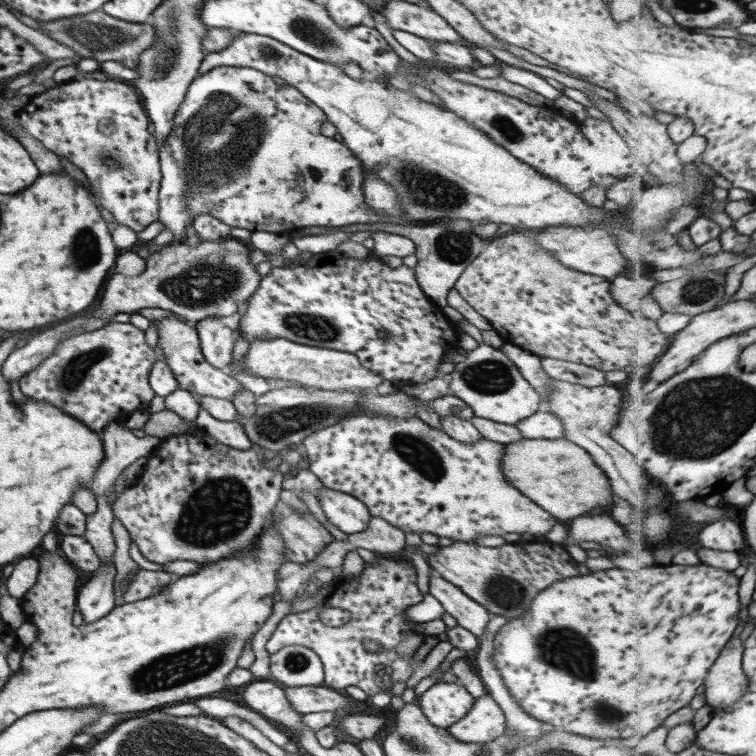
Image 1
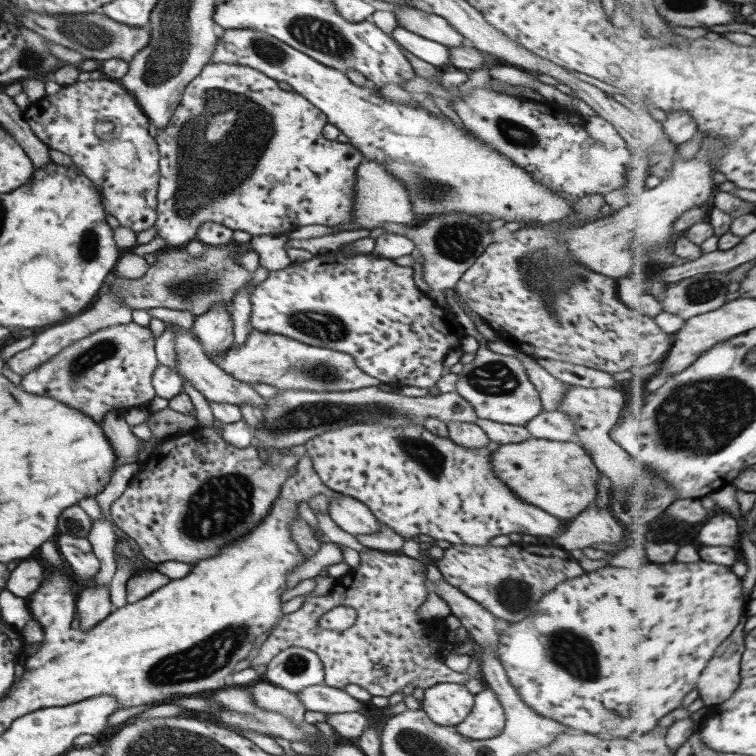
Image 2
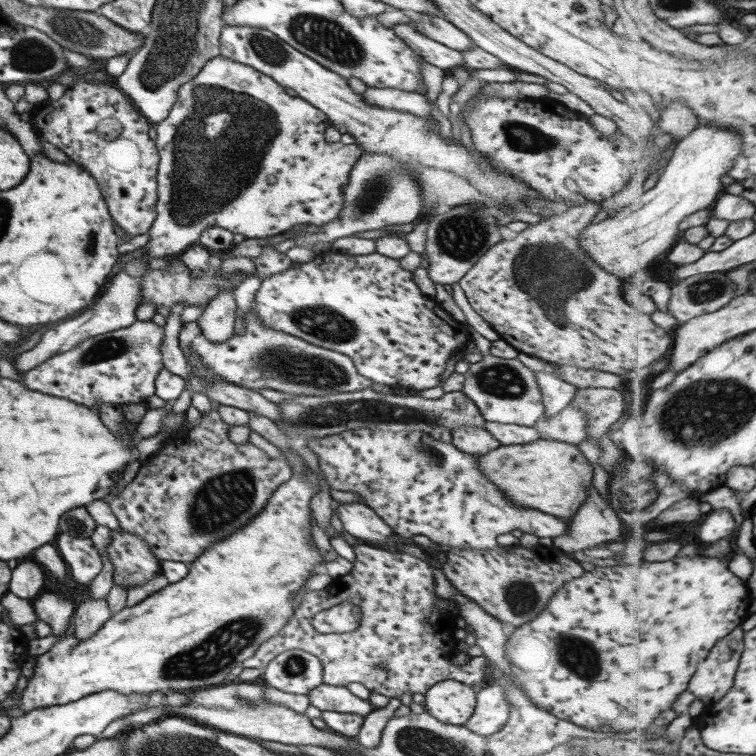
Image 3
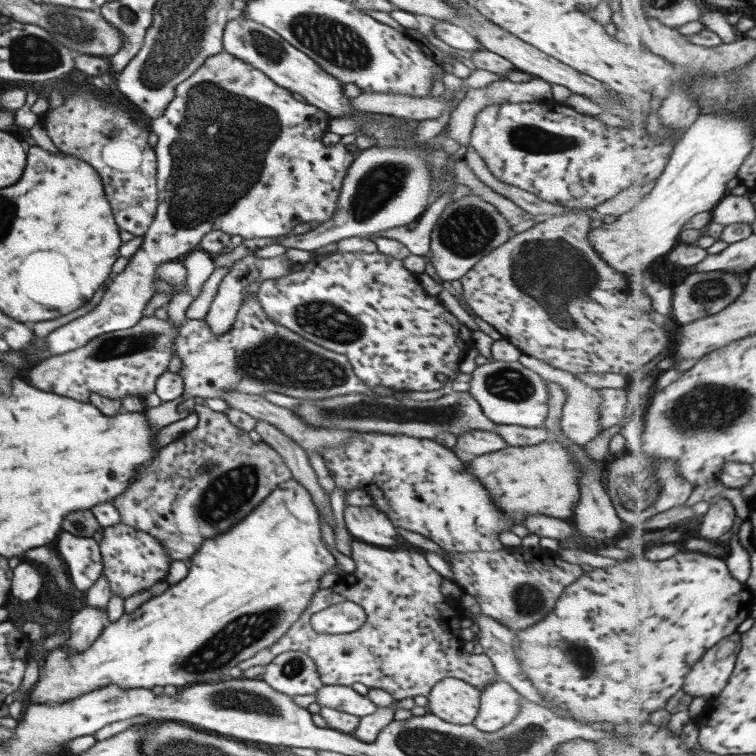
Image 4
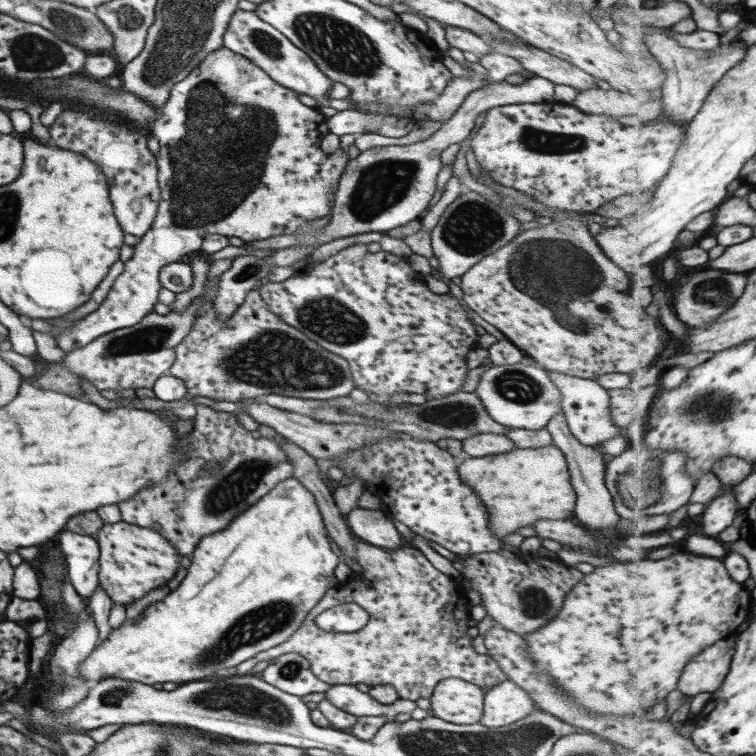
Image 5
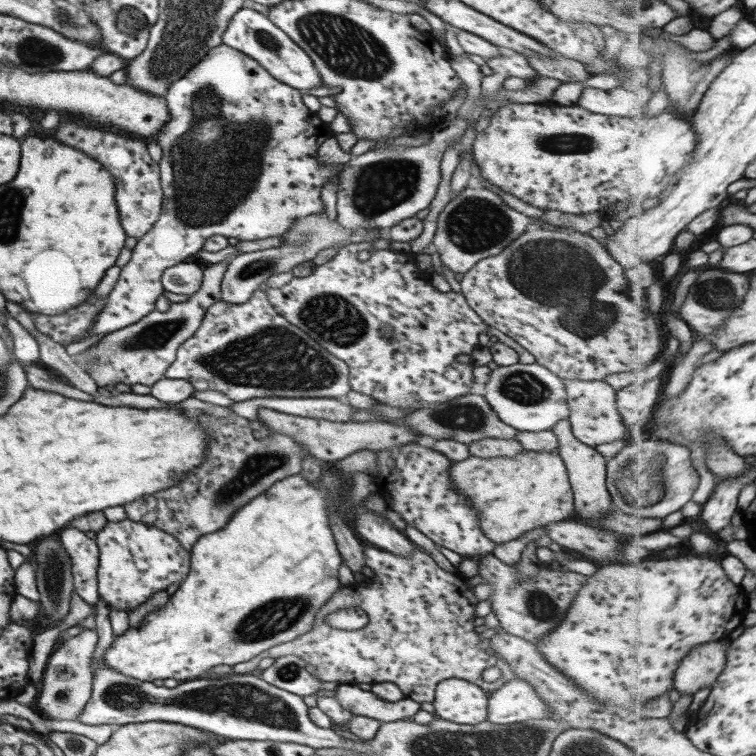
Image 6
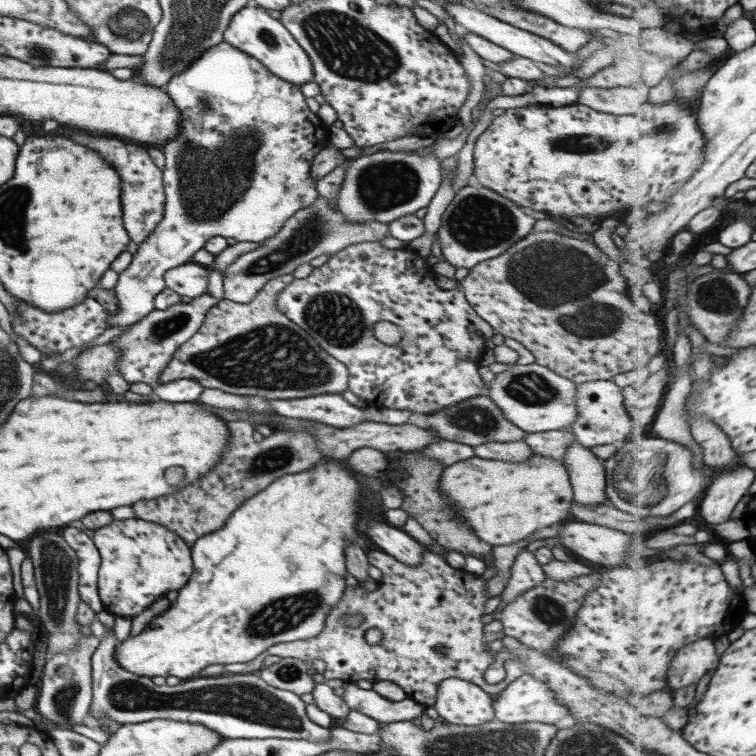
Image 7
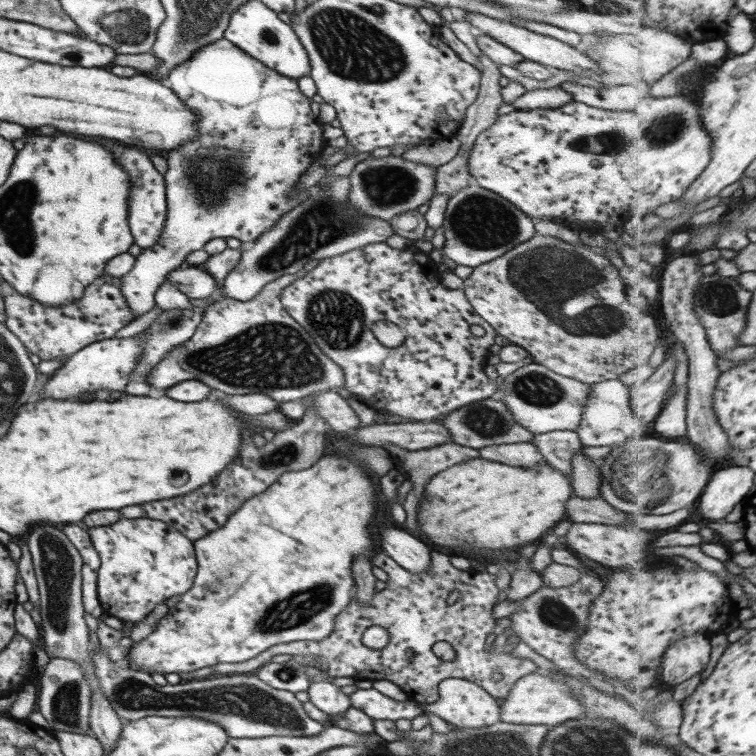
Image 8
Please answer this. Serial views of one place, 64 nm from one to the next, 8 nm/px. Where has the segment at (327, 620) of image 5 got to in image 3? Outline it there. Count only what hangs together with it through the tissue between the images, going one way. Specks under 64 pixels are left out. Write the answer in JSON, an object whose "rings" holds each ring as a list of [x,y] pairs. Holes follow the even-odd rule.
{"rings":[[[342,601],[332,608],[317,613],[312,619],[312,627],[322,634],[342,635],[352,632],[362,621],[362,612],[355,604]]]}

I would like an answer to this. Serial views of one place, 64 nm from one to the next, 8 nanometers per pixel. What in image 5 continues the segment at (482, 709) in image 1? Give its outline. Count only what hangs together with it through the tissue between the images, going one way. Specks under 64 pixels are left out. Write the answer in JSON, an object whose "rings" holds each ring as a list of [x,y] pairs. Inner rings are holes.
{"rings":[[[510,679],[485,690],[483,715],[479,720],[495,731],[508,726],[537,710],[530,695]]]}

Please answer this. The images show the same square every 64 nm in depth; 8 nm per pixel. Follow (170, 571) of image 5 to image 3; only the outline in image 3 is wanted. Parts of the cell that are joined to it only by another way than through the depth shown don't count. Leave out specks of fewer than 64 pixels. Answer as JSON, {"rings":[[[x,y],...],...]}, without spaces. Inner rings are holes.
{"rings":[[[120,526],[111,535],[106,553],[113,566],[114,583],[126,589],[134,588],[160,573],[162,562],[140,536],[132,536]]]}

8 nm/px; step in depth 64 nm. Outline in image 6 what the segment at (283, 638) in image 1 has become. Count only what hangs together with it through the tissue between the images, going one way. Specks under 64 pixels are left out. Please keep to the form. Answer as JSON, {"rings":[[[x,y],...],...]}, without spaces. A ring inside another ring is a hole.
{"rings":[[[363,546],[366,566],[374,570],[374,576],[370,578],[368,590],[362,590],[360,594],[348,594],[344,602],[336,602],[332,597],[325,606],[322,606],[322,615],[326,616],[350,606],[358,606],[368,616],[368,624],[360,630],[340,630],[331,626],[321,618],[315,623],[315,627],[306,634],[301,634],[295,640],[282,643],[266,649],[249,660],[235,664],[233,672],[236,675],[247,675],[252,670],[258,669],[258,663],[262,658],[280,658],[282,656],[298,656],[303,658],[313,670],[314,675],[320,681],[338,682],[339,684],[359,684],[367,682],[371,685],[377,682],[394,682],[403,692],[404,697],[414,702],[433,702],[437,684],[446,679],[462,679],[477,684],[487,693],[500,688],[503,684],[517,678],[512,667],[502,658],[492,656],[482,644],[480,635],[474,629],[475,607],[478,600],[473,595],[473,588],[468,585],[468,578],[458,571],[451,572],[442,569],[434,558],[426,551],[418,548],[410,552],[411,556],[396,556],[394,553],[385,552],[376,547]],[[496,666],[502,671],[500,679],[487,682],[482,679],[482,672],[486,668]]]}

